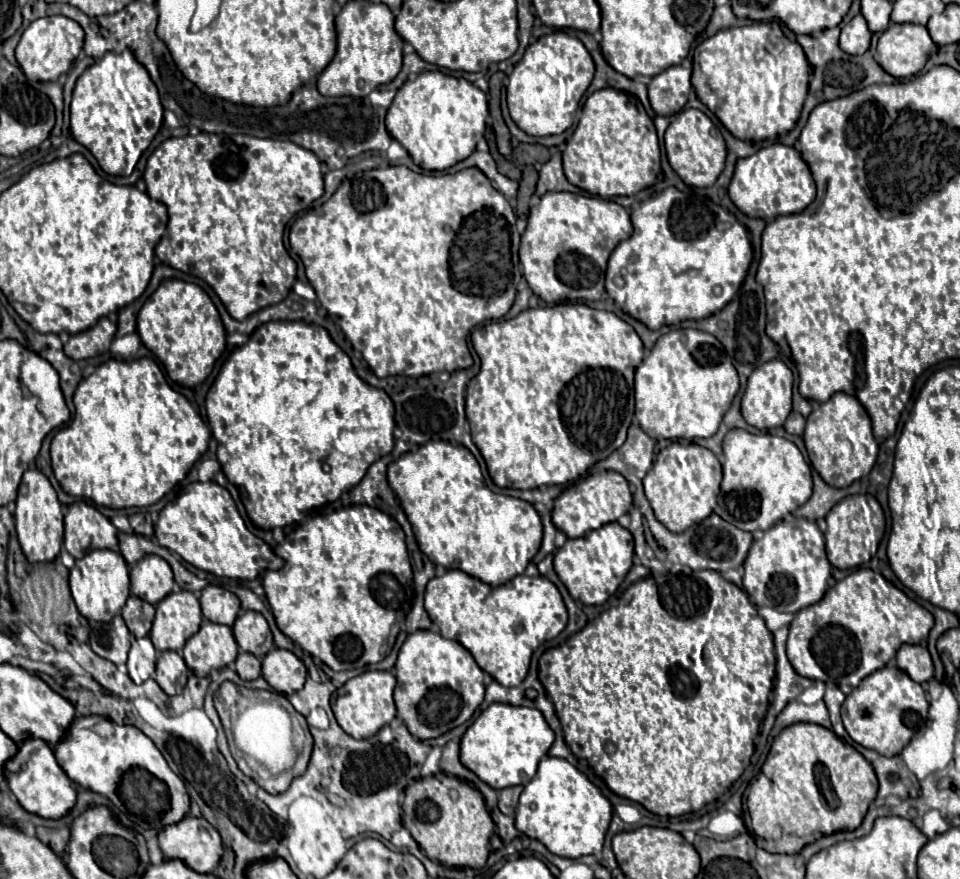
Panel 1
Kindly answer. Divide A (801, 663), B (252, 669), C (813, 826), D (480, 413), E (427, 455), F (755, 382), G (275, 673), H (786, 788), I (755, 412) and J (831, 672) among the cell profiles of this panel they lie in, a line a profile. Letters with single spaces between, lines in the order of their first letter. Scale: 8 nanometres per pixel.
A J
B
C H
D
E
F I
G

